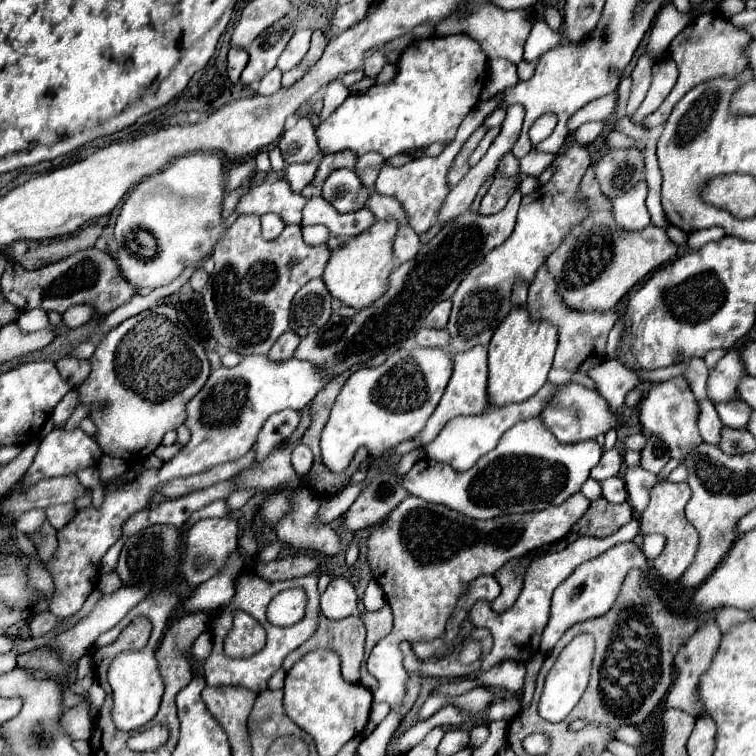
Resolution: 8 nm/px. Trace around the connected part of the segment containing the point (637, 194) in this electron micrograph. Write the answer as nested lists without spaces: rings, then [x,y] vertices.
[[[647,182],[637,184],[623,196],[609,198],[613,216],[623,230],[635,232],[635,230],[643,230],[651,224],[651,218],[649,218],[647,206],[645,206],[645,198],[647,198]]]

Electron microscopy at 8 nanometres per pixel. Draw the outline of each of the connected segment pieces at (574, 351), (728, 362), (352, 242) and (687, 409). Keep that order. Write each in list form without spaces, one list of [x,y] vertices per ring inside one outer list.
[[[541,266],[533,284],[529,286],[529,300],[527,300],[527,310],[531,314],[531,320],[545,320],[557,326],[559,330],[559,344],[557,344],[557,354],[553,360],[555,368],[569,368],[569,370],[579,370],[585,374],[589,366],[595,364],[583,364],[589,358],[601,358],[605,356],[605,346],[607,346],[607,334],[613,328],[613,324],[619,320],[619,314],[615,312],[575,312],[569,310],[557,296],[555,292],[557,284],[549,276],[547,266]]]
[[[729,350],[717,364],[715,370],[709,372],[707,390],[713,402],[737,400],[739,398],[739,380],[747,376],[743,368],[743,360],[739,358],[739,350]]]
[[[379,220],[367,232],[349,238],[341,248],[331,252],[323,282],[333,298],[361,310],[371,306],[375,300],[379,300],[379,296],[383,296],[383,292],[387,292],[387,280],[393,272],[393,240],[397,228],[399,226],[395,220]]]
[[[671,378],[667,382],[659,382],[653,384],[649,388],[649,392],[643,396],[641,406],[639,406],[639,418],[643,428],[653,434],[659,436],[671,450],[671,458],[675,460],[683,460],[683,456],[687,456],[687,452],[691,448],[695,448],[695,444],[701,444],[703,438],[699,436],[699,428],[697,428],[697,420],[699,420],[699,402],[693,396],[689,384],[685,378]]]

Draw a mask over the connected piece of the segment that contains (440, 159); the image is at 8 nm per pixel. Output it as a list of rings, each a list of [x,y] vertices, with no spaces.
[[[497,100],[479,102],[469,112],[469,116],[463,120],[463,124],[459,126],[459,132],[457,132],[455,140],[439,156],[435,156],[435,158],[429,158],[427,156],[427,158],[421,158],[421,160],[411,160],[411,162],[407,162],[401,168],[391,168],[389,164],[385,164],[381,168],[379,178],[377,178],[377,184],[375,184],[377,192],[379,194],[385,194],[385,196],[393,196],[393,198],[397,198],[403,204],[403,208],[405,208],[405,212],[409,216],[409,226],[415,232],[425,234],[435,224],[435,216],[439,216],[439,208],[443,206],[443,200],[447,198],[447,192],[451,192],[451,188],[447,188],[447,172],[449,172],[449,168],[453,164],[453,158],[461,150],[463,142],[483,124],[485,116],[497,108],[495,104],[497,104]]]

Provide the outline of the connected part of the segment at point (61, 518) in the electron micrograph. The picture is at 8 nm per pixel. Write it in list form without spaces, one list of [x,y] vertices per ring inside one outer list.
[[[59,504],[59,506],[51,506],[45,510],[47,512],[47,520],[49,524],[59,530],[63,526],[67,526],[67,522],[71,522],[71,516],[77,512],[75,504]]]

